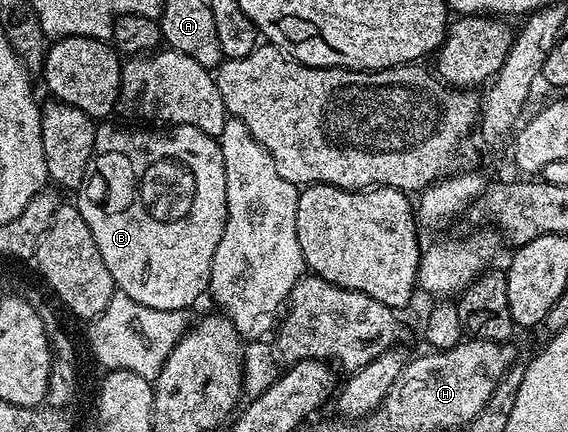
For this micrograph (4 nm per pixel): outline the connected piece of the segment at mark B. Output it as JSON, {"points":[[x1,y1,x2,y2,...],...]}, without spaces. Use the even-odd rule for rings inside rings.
{"points":[[109,123,97,125,94,151,85,180,75,193,77,209,83,215,83,219,87,219,87,227,91,227,91,235,95,235,95,247,99,247,99,255,103,255,103,263,107,263,107,271,111,271,114,286,122,294,157,311,188,310,188,305,193,305,201,296,206,296,211,275,211,259,215,259,215,247,219,247,219,239,223,239,227,223,227,179,223,151,218,145,218,138,209,137,191,126,174,125,166,128,166,133,144,133,141,129,117,129,113,133,112,127,105,124]]}

